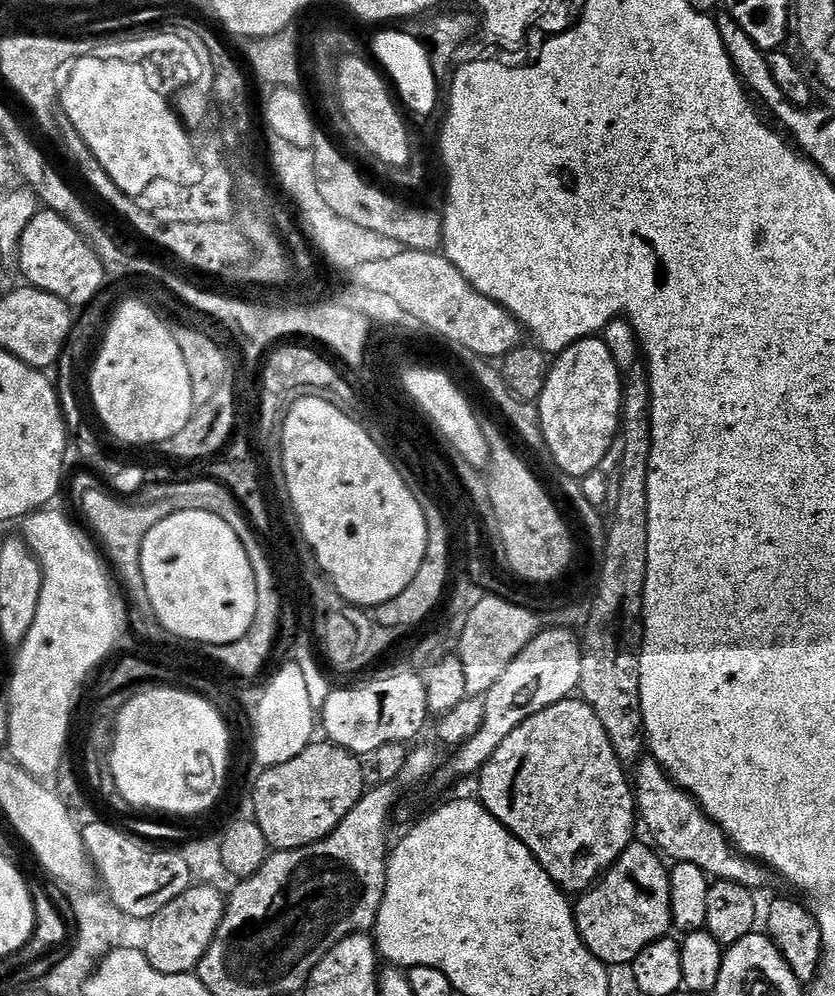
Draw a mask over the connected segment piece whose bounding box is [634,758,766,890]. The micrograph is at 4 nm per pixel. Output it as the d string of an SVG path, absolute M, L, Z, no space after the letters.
M655 758L641 759L634 771L634 795L639 819L643 827L644 824L648 827L653 840L651 843L669 861L693 864L710 878L732 880L743 888L759 890L763 886L765 865L737 850L731 839L725 836L724 829L710 819L708 813L664 771Z

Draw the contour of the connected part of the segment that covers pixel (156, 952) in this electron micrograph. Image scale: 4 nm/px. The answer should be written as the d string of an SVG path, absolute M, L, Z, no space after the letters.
M199 884L187 888L174 898L174 902L162 906L147 925L142 951L150 966L162 974L186 976L195 973L224 917L225 893L208 884Z

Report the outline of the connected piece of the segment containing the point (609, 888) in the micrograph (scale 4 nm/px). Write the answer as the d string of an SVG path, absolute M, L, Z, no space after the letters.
M629 844L628 849L614 861L611 868L574 904L576 929L584 939L584 945L608 966L631 965L638 954L646 950L646 946L650 946L655 940L665 939L671 933L668 931L673 931L674 928L669 869L664 869L665 861L645 844Z

